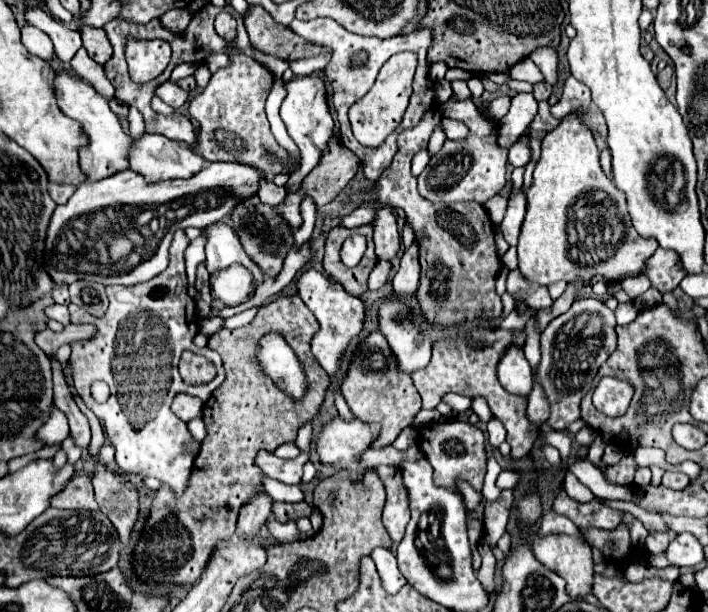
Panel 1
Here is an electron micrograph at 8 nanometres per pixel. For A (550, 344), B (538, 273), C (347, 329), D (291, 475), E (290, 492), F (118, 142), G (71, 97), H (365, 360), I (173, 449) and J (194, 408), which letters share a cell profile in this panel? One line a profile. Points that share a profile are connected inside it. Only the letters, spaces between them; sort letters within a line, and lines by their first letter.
A
B
C
D
E
F G
H
I
J

